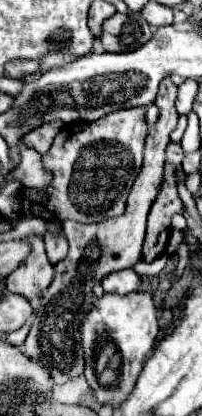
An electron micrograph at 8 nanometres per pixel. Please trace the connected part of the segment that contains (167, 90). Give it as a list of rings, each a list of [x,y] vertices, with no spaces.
[[[160,83],[160,91],[156,97],[160,119],[154,127],[150,127],[150,133],[146,137],[144,165],[130,189],[130,195],[126,201],[126,213],[120,217],[106,219],[100,223],[90,223],[90,225],[82,225],[76,221],[64,223],[64,233],[66,233],[70,251],[66,259],[56,265],[56,275],[50,287],[42,295],[42,307],[38,307],[38,311],[34,313],[32,329],[24,343],[24,353],[28,357],[40,359],[50,369],[56,385],[66,383],[68,379],[84,373],[84,353],[78,343],[80,339],[78,331],[80,331],[82,317],[88,313],[92,303],[92,287],[98,285],[102,277],[120,269],[128,269],[134,263],[142,261],[146,217],[162,185],[164,151],[166,151],[166,145],[170,143],[170,133],[176,129],[176,123],[178,123],[178,113],[174,107],[176,91],[178,87],[174,83]]]

